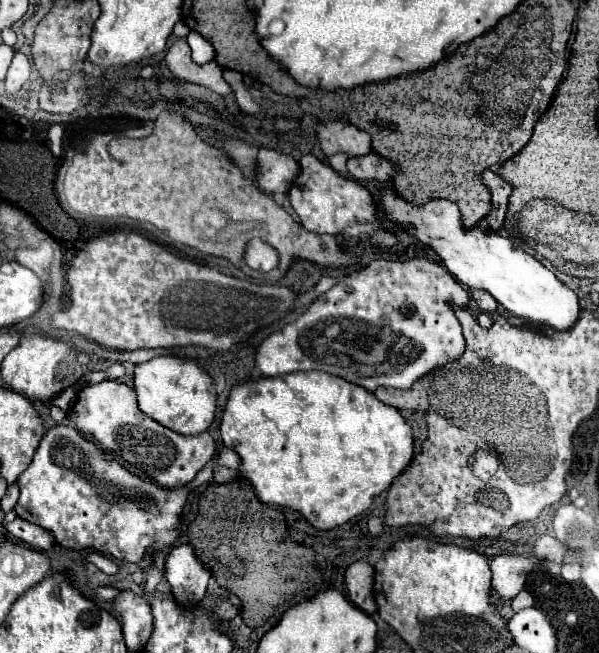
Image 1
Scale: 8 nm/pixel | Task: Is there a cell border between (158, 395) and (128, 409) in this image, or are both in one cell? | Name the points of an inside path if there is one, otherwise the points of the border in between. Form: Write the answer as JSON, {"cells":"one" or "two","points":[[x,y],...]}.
{"cells":"two","points":[[133,388],[136,393],[139,411],[142,411],[152,420],[159,422],[162,426],[186,436],[208,431]]}

